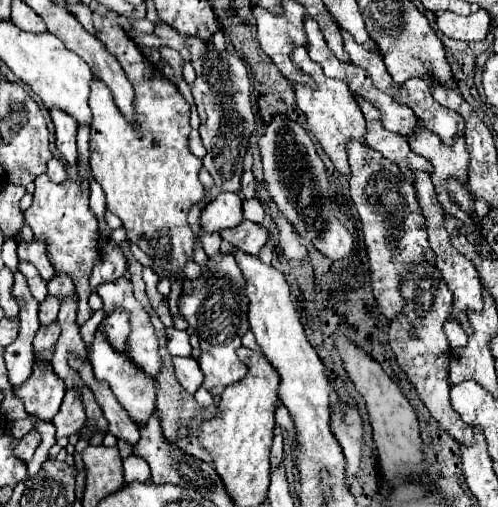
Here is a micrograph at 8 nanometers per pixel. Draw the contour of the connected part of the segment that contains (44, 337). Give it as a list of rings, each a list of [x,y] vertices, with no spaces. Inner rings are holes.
[[[53,321],[51,325],[41,325],[39,331],[37,331],[37,335],[35,335],[35,341],[33,341],[35,351],[37,353],[43,353],[43,351],[51,349],[57,343],[59,333],[61,333],[61,329],[59,329],[59,323],[57,321]]]

